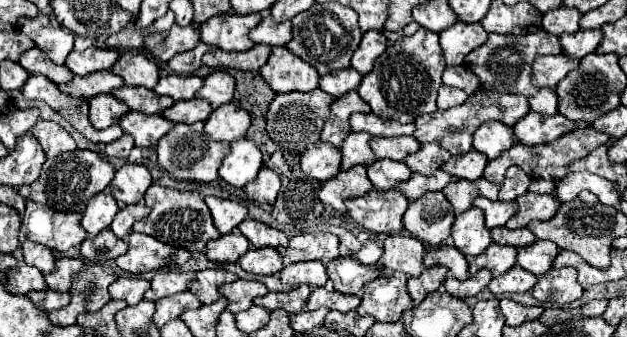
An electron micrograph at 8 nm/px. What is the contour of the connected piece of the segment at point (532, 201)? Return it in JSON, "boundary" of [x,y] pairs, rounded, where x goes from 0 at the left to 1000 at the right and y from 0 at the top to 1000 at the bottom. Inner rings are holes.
{"boundary":[[[836,573],[833,585],[823,591],[829,620],[820,644],[810,650],[807,674],[810,680],[833,680],[839,674],[845,656],[858,650],[858,656],[874,656],[890,632],[893,596],[884,591],[880,579],[858,579],[858,573]]]}

